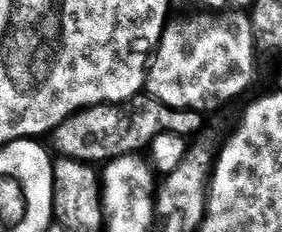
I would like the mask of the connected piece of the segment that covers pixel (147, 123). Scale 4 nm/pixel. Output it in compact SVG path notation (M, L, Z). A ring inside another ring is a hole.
M142 93L126 103L101 104L78 111L51 133L51 145L62 158L103 165L120 156L140 152L143 139L151 141L161 133L191 137L202 127L203 119L204 114L200 111L175 110Z

